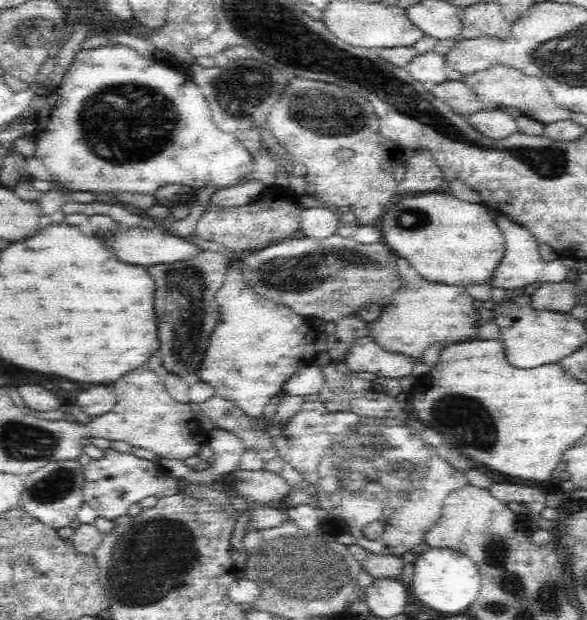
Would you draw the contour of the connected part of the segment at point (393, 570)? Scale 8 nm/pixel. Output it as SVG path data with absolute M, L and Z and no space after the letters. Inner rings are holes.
M356 543L347 546L347 548L350 550L350 554L361 564L363 571L370 573L374 579L378 579L378 577L401 577L405 565L402 558L372 554Z

